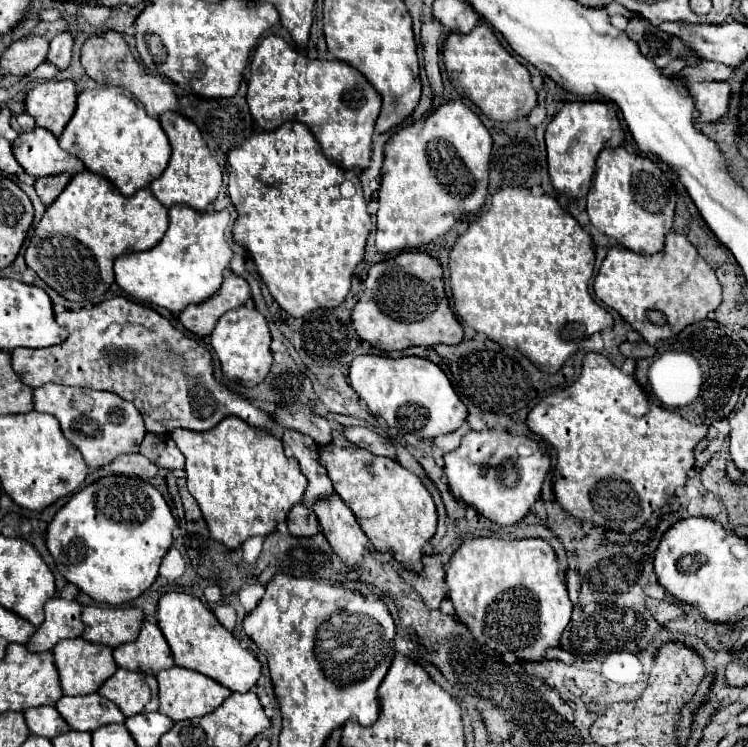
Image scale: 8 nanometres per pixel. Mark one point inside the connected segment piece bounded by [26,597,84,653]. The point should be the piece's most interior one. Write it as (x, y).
(62, 621)

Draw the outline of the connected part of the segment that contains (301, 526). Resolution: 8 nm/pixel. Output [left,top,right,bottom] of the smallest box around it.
[286,503,320,537]

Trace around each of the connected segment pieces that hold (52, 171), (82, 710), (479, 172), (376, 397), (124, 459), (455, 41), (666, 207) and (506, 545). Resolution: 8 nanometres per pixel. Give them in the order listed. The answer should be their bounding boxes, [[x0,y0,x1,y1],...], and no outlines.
[[12,127,86,177],[56,693,124,731],[376,101,492,255],[350,355,468,439],[110,453,158,479],[442,25,536,123],[588,147,676,255],[446,539,572,661]]

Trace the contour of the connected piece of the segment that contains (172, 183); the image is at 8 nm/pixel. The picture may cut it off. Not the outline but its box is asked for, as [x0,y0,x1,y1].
[150,113,222,211]

